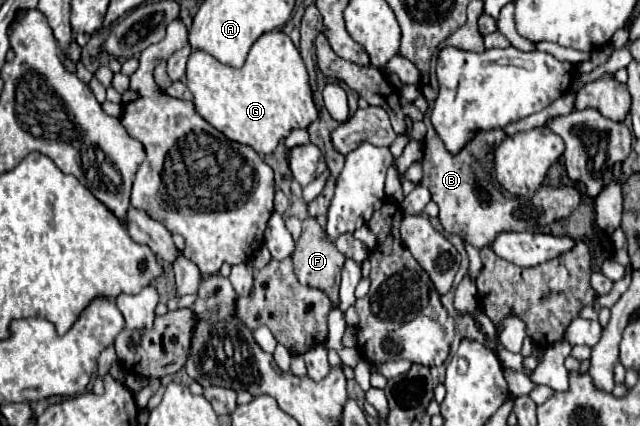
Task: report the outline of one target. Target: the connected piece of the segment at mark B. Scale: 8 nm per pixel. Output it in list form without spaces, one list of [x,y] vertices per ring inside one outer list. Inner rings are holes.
[[[429,113],[425,117],[427,125],[427,137],[425,137],[425,157],[423,157],[423,167],[425,161],[429,161],[429,191],[433,201],[439,205],[439,221],[445,231],[459,235],[461,239],[469,241],[473,247],[489,247],[491,241],[503,231],[531,231],[539,225],[549,225],[557,219],[569,217],[575,207],[579,205],[579,191],[575,187],[541,187],[535,197],[525,199],[521,197],[521,213],[519,213],[519,197],[511,197],[509,193],[501,191],[501,185],[495,179],[493,173],[493,147],[497,147],[503,139],[503,131],[481,131],[477,137],[459,153],[451,155],[437,131],[433,129],[429,121]],[[491,155],[489,161],[485,157]],[[485,169],[488,169],[485,175]],[[477,177],[477,179],[475,179]]]

